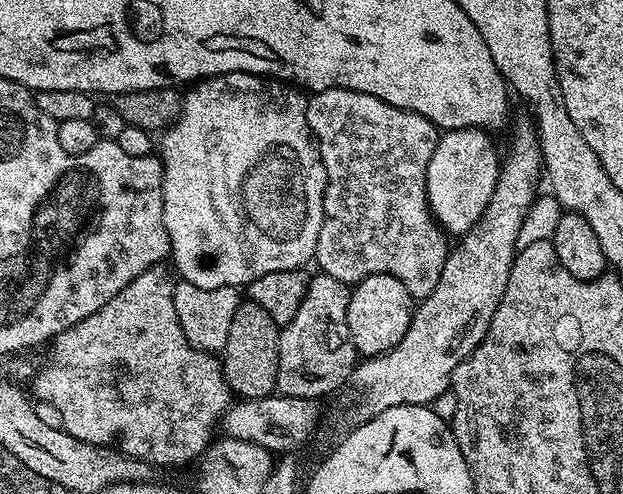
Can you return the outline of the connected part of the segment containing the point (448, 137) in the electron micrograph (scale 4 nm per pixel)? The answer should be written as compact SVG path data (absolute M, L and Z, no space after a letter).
M455 128L444 131L434 147L433 155L426 167L426 192L427 203L431 208L432 216L436 223L451 236L460 236L469 231L480 220L485 206L493 196L496 189L501 158L495 152L492 136L482 128Z

